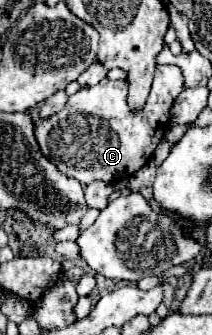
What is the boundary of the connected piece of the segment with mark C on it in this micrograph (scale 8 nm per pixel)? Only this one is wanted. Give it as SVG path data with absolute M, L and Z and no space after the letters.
M157 65L145 107L139 113L131 113L127 107L127 83L123 79L103 79L95 87L81 89L71 95L61 113L47 119L39 117L35 121L35 139L43 155L47 155L63 175L77 179L81 185L89 185L93 181L115 183L131 177L153 157L155 143L159 145L167 131L169 107L183 89L179 67Z

